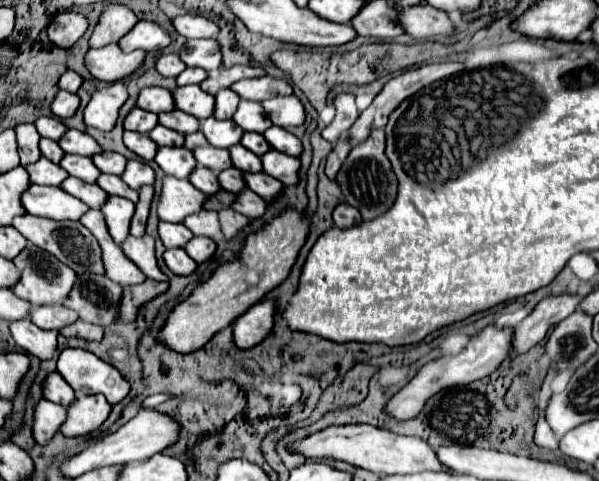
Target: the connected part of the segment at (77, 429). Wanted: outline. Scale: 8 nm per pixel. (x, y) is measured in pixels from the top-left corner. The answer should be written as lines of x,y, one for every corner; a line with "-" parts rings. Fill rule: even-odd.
82,395
76,397
66,407
66,411
68,411
66,421
62,423
60,433
68,437
76,437
98,429
110,413
110,403
102,395

